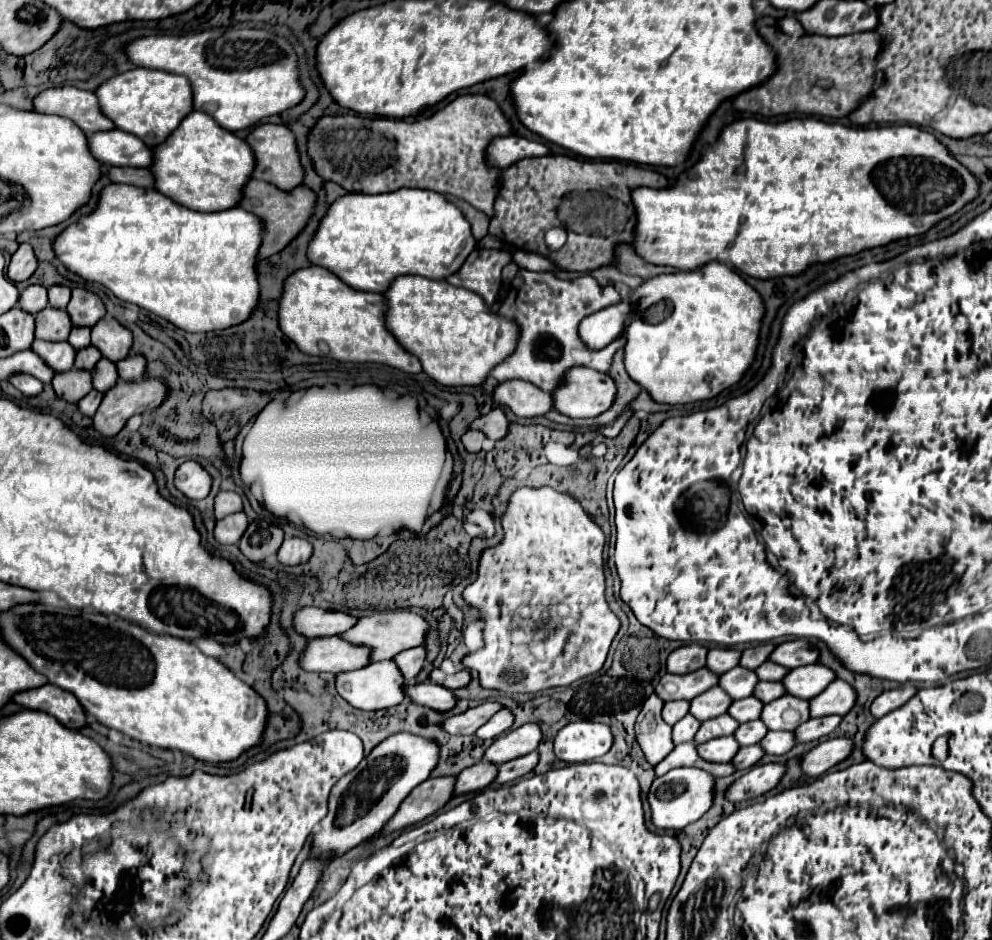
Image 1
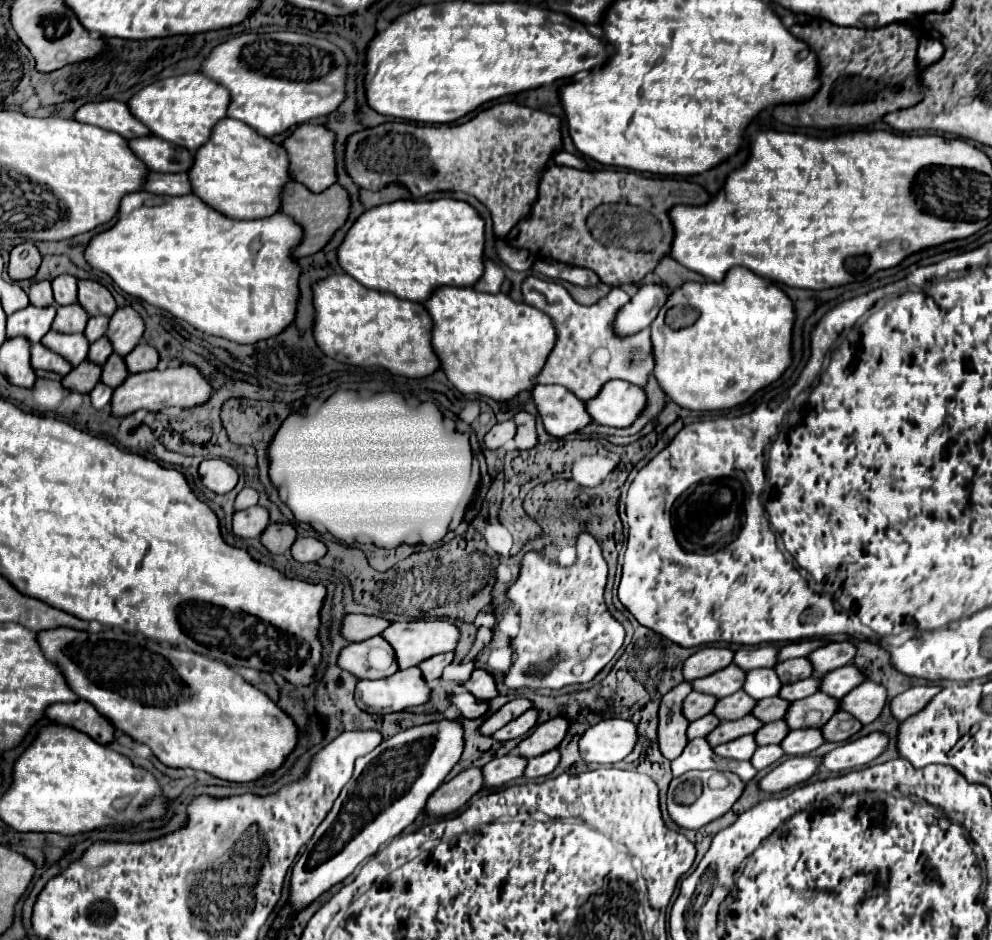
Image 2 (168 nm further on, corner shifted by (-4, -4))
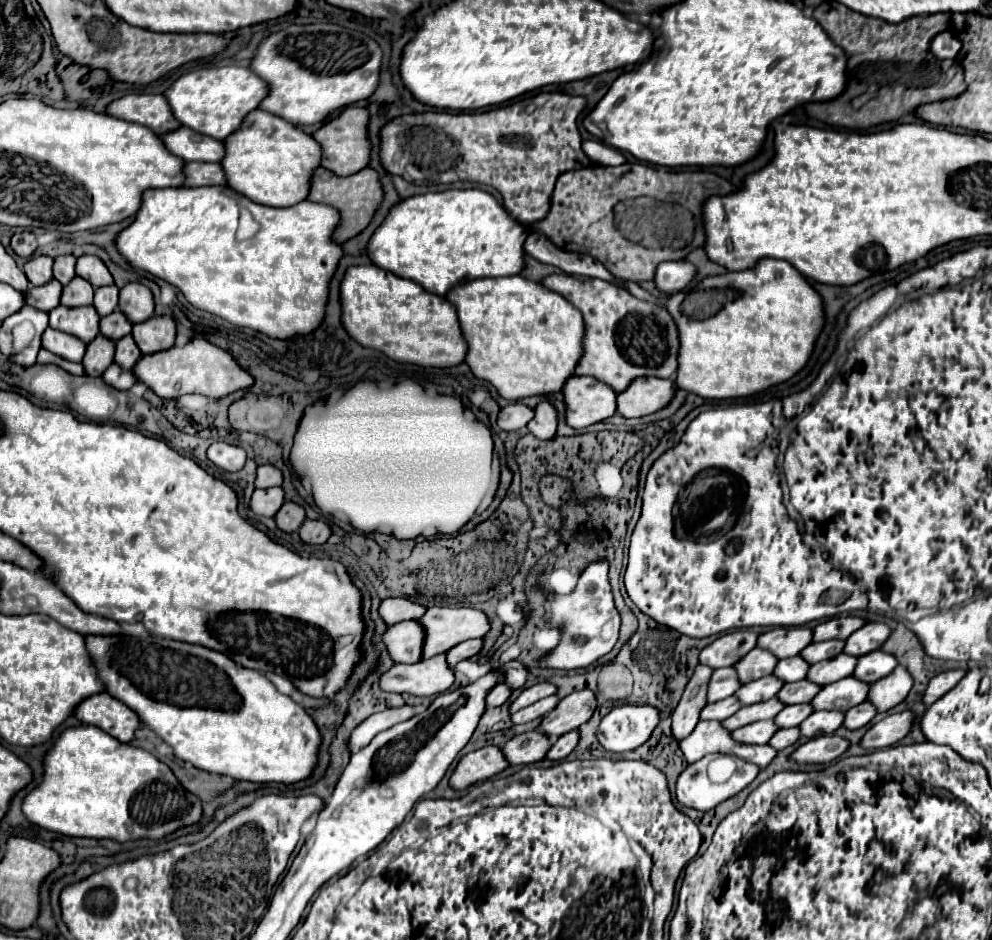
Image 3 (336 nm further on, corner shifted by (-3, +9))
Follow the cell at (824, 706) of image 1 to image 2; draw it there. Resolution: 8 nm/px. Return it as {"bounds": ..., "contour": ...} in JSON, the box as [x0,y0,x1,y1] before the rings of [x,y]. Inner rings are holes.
{"bounds":[840,681,888,725],"contour":[[[864,681],[844,699],[840,699],[840,709],[854,715],[862,725],[868,725],[880,717],[886,701],[888,697],[884,687],[880,687],[880,683]]]}

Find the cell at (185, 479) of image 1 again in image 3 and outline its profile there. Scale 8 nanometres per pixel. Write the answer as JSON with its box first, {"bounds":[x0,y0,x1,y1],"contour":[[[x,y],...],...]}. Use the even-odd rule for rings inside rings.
{"bounds":[207,442,245,472],"contour":[[[213,442],[207,448],[207,458],[215,466],[219,466],[227,472],[237,472],[245,464],[245,450],[241,446],[233,446],[227,442]]]}

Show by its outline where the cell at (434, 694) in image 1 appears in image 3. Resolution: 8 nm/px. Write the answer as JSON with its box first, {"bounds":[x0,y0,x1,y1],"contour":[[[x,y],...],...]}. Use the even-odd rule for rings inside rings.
{"bounds":[485,684,511,706],"contour":[[[503,684],[493,686],[493,690],[485,696],[485,704],[487,706],[501,706],[509,698],[509,694],[511,694],[509,686],[503,686]]]}

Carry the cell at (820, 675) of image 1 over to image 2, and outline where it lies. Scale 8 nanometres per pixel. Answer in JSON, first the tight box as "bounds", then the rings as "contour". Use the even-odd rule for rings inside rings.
{"bounds":[820,665,866,699],"contour":[[[846,665],[836,671],[826,673],[822,679],[820,691],[834,699],[842,699],[844,695],[848,695],[854,687],[858,687],[864,681],[866,681],[864,673],[860,669],[856,669],[856,665]]]}

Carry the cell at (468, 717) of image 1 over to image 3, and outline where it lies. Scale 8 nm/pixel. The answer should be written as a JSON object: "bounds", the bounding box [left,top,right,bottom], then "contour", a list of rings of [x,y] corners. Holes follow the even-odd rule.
{"bounds":[509,682,557,714],"contour":[[[541,682],[541,684],[535,684],[535,686],[523,688],[521,694],[511,702],[509,712],[513,714],[513,712],[517,712],[517,710],[521,710],[521,708],[525,708],[525,706],[541,700],[541,698],[547,698],[547,696],[555,694],[555,690],[557,690],[557,688],[555,688],[553,684],[549,684],[549,682]]]}

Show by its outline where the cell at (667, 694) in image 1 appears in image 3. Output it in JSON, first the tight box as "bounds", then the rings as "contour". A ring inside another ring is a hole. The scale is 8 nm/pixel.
{"bounds":[733,648,777,684],"contour":[[[753,648],[739,662],[735,662],[733,668],[737,672],[739,682],[745,684],[745,682],[769,676],[771,670],[775,668],[775,662],[777,662],[777,658],[773,654],[767,654],[765,650],[759,650],[759,648]]]}

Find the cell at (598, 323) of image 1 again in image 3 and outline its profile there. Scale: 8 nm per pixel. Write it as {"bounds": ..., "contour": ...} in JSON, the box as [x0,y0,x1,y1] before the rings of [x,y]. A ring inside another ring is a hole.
{"bounds":[655,262,695,294],"contour":[[[661,262],[655,270],[655,286],[659,292],[663,294],[673,294],[679,292],[683,288],[687,288],[687,284],[691,282],[691,278],[695,276],[695,268],[689,262]]]}

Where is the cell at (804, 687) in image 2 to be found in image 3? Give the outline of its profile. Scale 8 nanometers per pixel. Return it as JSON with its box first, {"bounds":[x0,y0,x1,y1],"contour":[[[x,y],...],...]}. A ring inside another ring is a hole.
{"bounds":[807,654,855,686],"contour":[[[837,654],[835,658],[827,658],[823,662],[809,666],[807,680],[813,684],[819,684],[819,686],[825,686],[825,684],[837,682],[839,678],[851,676],[853,668],[855,668],[855,656]]]}

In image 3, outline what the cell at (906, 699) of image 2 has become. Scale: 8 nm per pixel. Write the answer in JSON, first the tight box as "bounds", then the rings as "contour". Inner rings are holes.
{"bounds":[923,670,965,706],"contour":[[[947,670],[947,672],[941,672],[937,676],[933,676],[923,692],[923,704],[925,706],[931,706],[931,702],[935,702],[937,698],[941,698],[947,690],[951,690],[959,678],[963,678],[965,670]]]}

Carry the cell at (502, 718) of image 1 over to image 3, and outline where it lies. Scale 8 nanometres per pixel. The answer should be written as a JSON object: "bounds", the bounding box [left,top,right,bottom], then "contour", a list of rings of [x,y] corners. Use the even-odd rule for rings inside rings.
{"bounds":[511,696,559,724],"contour":[[[557,696],[543,698],[543,700],[535,702],[535,704],[527,706],[527,708],[523,708],[523,710],[511,714],[511,722],[513,722],[513,724],[525,724],[525,722],[531,722],[531,720],[535,720],[535,718],[541,718],[541,716],[545,716],[547,712],[551,712],[557,702],[559,702]]]}

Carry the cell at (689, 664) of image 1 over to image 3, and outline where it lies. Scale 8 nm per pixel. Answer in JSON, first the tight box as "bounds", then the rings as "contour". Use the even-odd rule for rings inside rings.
{"bounds":[699,630,759,668],"contour":[[[737,630],[737,632],[723,634],[699,652],[699,664],[711,666],[711,668],[733,666],[743,654],[755,648],[755,636],[759,634],[749,632],[749,630]]]}

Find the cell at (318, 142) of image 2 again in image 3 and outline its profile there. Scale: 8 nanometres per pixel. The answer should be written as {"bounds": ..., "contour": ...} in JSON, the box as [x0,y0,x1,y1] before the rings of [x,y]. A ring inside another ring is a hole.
{"bounds":[311,106,369,176],"contour":[[[349,106],[349,108],[343,108],[331,120],[323,122],[323,126],[311,134],[315,138],[315,142],[321,146],[321,166],[323,168],[335,172],[337,176],[349,176],[367,166],[367,162],[369,162],[367,120],[369,120],[369,114],[365,108]]]}

